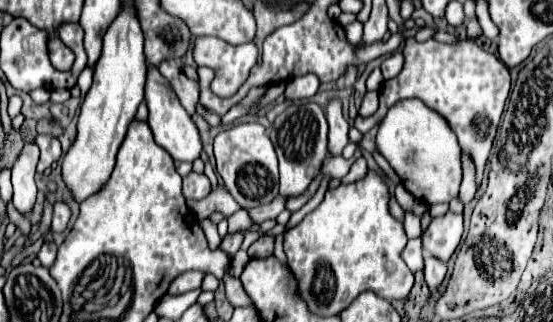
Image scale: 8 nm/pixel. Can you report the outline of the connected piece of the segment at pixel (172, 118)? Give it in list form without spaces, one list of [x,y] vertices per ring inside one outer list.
[[[148,67],[148,79],[146,79],[146,101],[148,101],[148,123],[150,129],[154,133],[156,143],[166,149],[170,153],[170,157],[174,161],[186,161],[186,163],[194,163],[200,153],[202,153],[202,139],[200,139],[200,131],[196,127],[196,123],[192,121],[192,117],[188,115],[186,109],[182,109],[174,89],[170,87],[170,83],[158,73],[156,67]]]

